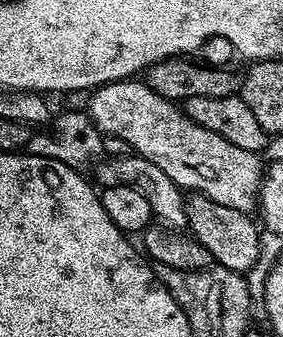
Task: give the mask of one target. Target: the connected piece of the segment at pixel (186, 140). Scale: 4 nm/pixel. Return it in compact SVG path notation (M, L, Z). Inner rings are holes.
M145 81L110 82L107 86L99 86L89 98L90 118L99 130L99 135L126 141L133 153L152 160L152 164L156 164L156 168L161 168L175 184L182 187L183 191L208 196L208 200L224 204L224 208L250 212L257 207L258 191L262 189L263 159L244 148L236 148L236 144L228 144L224 136L196 124L179 107L177 110L174 107L177 105L171 99L157 94Z

